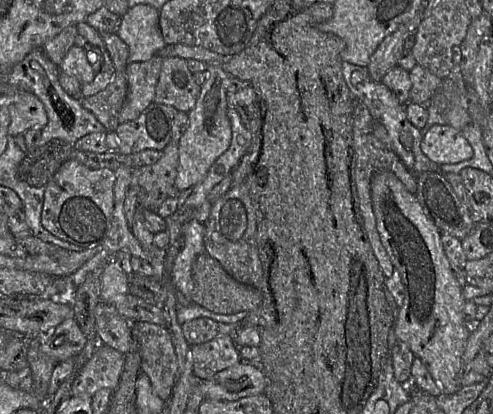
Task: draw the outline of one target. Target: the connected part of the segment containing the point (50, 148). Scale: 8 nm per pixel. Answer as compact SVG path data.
M59 139L28 150L18 167L18 178L34 186L46 186L59 167L71 159L73 145Z

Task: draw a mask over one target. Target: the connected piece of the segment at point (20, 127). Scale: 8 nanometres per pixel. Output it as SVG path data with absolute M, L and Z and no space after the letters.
M18 90L9 106L11 122L7 133L11 137L23 134L30 128L47 125L48 116L42 102L31 92Z

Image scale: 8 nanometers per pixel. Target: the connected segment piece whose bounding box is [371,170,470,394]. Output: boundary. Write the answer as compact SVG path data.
M380 170L373 174L371 200L381 242L393 266L399 271L404 286L404 301L397 313L395 336L397 340L405 342L415 356L420 358L439 384L443 394L454 394L461 388L459 373L470 332L465 326L462 315L466 300L445 255L441 233L433 220L425 214L416 196L410 193L390 171Z

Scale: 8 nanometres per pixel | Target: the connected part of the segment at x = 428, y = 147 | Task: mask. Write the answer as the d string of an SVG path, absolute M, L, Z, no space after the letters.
M447 124L432 126L422 139L421 150L439 166L456 164L473 157L473 149L462 131Z

